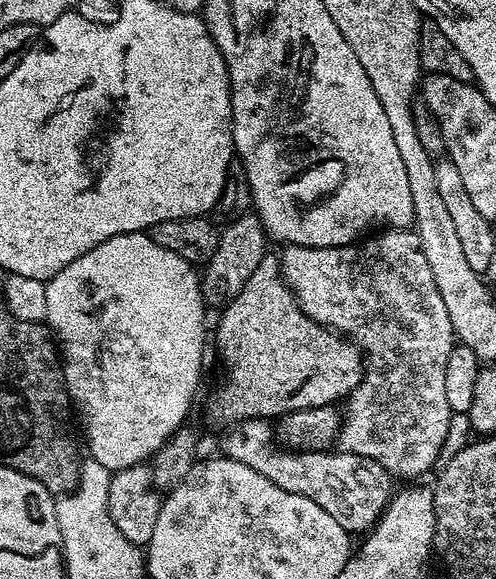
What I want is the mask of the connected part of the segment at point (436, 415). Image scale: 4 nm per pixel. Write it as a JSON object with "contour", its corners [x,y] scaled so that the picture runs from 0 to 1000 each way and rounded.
{"contour":[[[790,396],[758,401],[738,413],[726,415],[712,423],[681,423],[679,427],[615,427],[613,423],[579,423],[567,437],[567,463],[571,466],[571,485],[587,499],[595,511],[595,522],[643,561],[655,561],[673,568],[677,575],[694,584],[706,585],[732,604],[736,636],[732,658],[712,674],[706,686],[698,687],[700,713],[690,715],[692,734],[683,739],[681,774],[696,782],[728,786],[768,800],[790,826],[829,824],[821,827],[845,827],[851,817],[861,817],[869,808],[879,808],[877,794],[909,748],[909,725],[913,715],[905,699],[905,687],[897,682],[897,627],[905,627],[905,606],[921,594],[921,584],[913,572],[913,558],[905,551],[905,537],[897,537],[897,516],[889,516],[889,503],[881,503],[881,489],[873,482],[873,468],[865,468],[865,447],[857,447],[853,415],[845,404],[829,396]]]}

